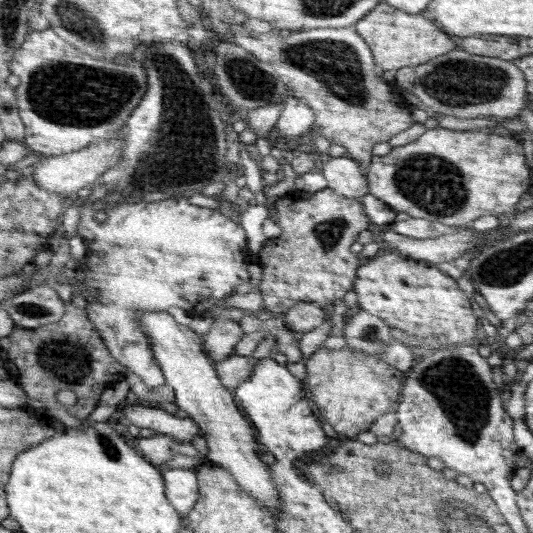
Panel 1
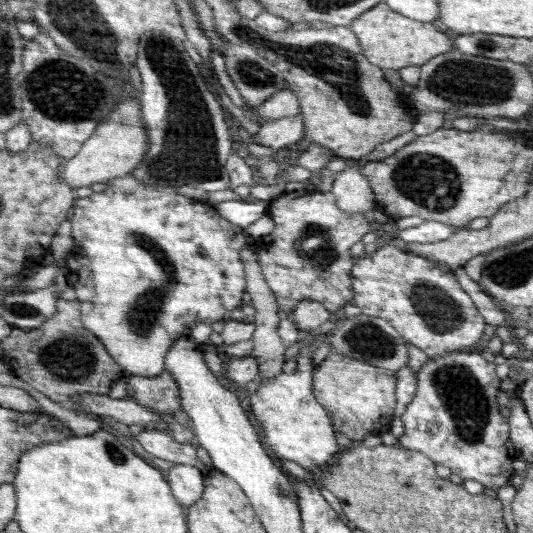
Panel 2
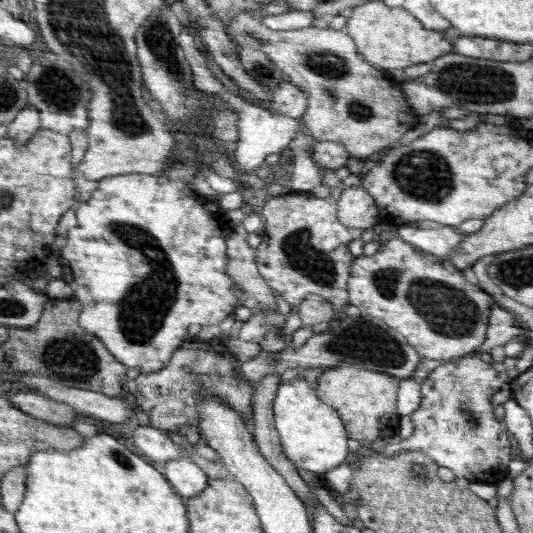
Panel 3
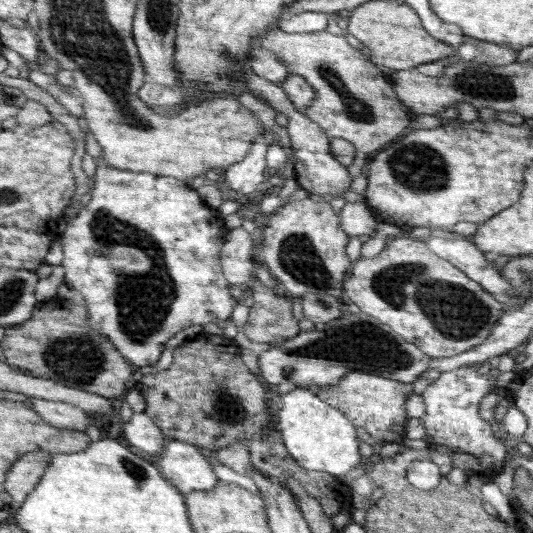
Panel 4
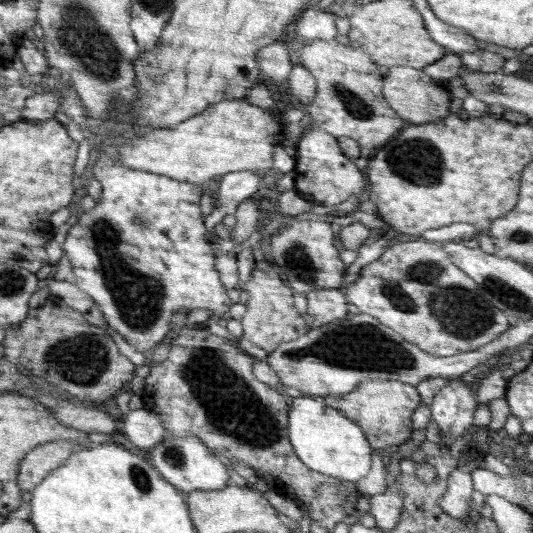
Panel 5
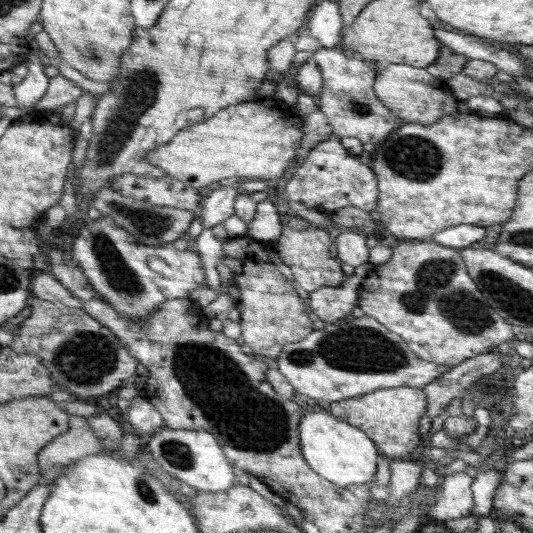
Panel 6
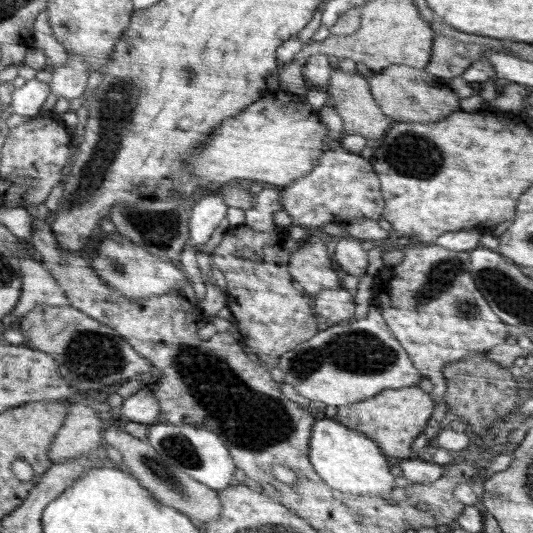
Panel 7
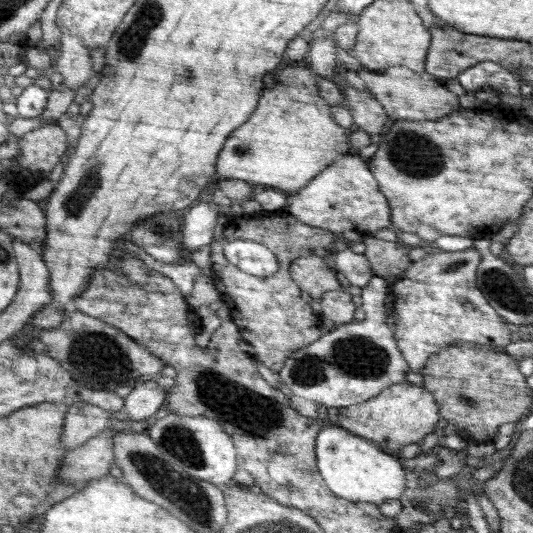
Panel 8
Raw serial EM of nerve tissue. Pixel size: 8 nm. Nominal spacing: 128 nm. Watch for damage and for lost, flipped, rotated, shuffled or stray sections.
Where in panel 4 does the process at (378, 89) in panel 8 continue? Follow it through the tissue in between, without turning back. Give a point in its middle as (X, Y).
(524, 88)

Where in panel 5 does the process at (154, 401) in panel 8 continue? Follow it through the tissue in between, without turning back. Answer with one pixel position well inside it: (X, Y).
(141, 427)

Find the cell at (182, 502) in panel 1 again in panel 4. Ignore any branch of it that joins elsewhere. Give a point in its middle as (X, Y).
(182, 465)

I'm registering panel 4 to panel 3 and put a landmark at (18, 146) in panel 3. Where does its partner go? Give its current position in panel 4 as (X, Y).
(18, 146)

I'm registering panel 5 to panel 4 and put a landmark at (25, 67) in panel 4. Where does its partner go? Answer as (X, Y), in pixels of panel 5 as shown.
(25, 67)

